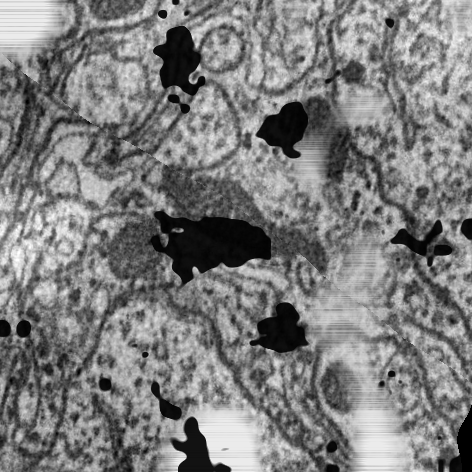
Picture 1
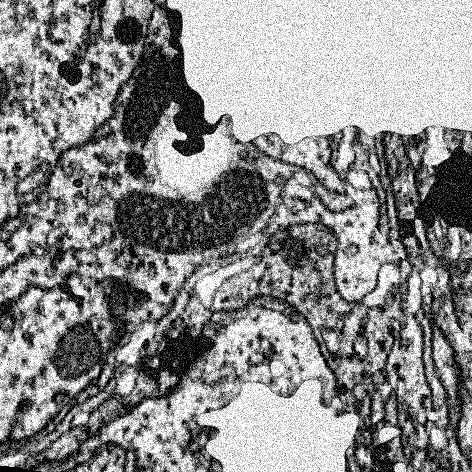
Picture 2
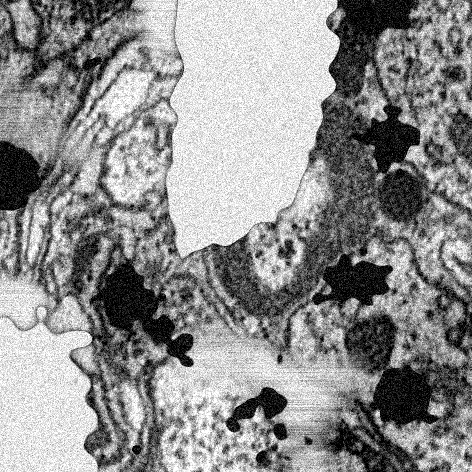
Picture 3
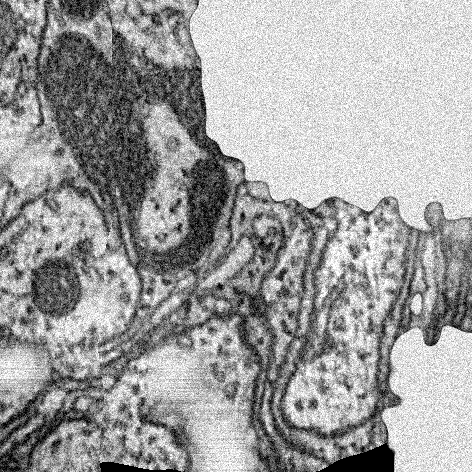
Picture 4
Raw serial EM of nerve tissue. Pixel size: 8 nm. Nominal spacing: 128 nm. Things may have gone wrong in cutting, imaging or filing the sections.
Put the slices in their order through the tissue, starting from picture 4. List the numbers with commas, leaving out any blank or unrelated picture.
4, 3, 2, 1

